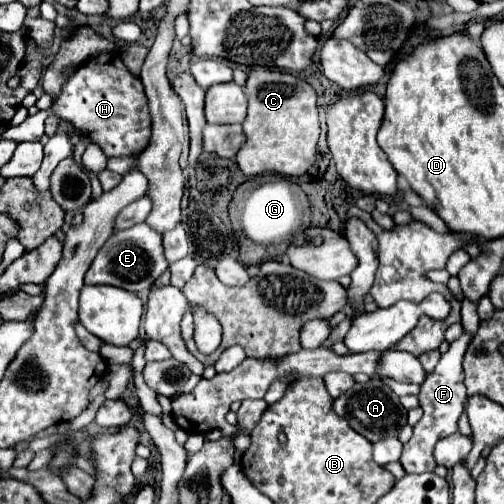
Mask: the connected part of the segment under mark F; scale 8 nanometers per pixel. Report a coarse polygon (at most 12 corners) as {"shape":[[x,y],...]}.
{"shape":[[450,343],[418,393],[422,419],[404,443],[406,473],[434,471],[432,449],[458,431],[466,407],[462,359]]}

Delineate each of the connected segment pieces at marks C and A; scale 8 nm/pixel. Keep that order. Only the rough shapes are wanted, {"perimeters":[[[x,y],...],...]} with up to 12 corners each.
{"perimeters":[[[256,69],[246,81],[244,175],[316,163],[312,85]],[[378,377],[356,383],[334,411],[372,443],[398,437],[406,409]]]}

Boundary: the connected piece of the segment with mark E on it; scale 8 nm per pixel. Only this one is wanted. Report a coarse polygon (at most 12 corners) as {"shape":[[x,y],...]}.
{"shape":[[114,233],[86,285],[148,291],[168,269],[162,235]]}

